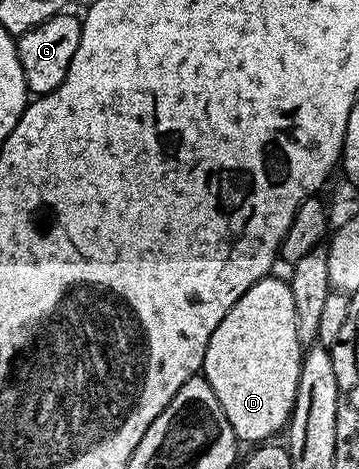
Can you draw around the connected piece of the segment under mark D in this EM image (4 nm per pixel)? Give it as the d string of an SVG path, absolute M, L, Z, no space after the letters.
M285 277L261 278L216 324L204 352L201 377L212 384L239 443L262 444L287 429L300 380L304 347L296 336L296 300Z

